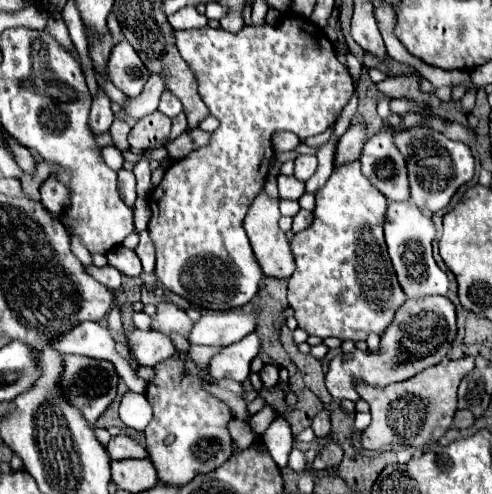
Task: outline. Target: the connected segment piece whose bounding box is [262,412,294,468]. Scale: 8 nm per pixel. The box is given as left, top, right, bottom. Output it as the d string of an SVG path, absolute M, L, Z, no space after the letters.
M284 412L278 414L278 418L268 426L268 430L264 432L262 438L264 438L274 462L280 468L284 468L288 464L288 454L292 450L292 438L294 438Z

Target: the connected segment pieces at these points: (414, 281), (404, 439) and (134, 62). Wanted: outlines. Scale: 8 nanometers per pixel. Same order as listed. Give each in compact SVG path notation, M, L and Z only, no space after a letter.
M388 202L384 236L390 260L394 264L396 276L408 300L418 300L424 296L448 296L448 276L438 268L432 258L432 240L434 240L434 222L420 212L414 202Z
M458 358L440 362L410 380L400 384L392 384L388 388L372 388L358 382L360 396L370 404L372 424L362 434L364 448L380 450L384 444L410 444L424 446L428 442L436 442L450 428L454 414L458 410L458 384L460 380L474 368L474 358Z
M126 40L112 48L112 60L108 60L108 78L116 88L134 98L142 92L148 76L148 68L142 64L140 56Z

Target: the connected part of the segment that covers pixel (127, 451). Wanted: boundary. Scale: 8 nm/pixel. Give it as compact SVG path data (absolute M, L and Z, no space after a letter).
M118 434L106 446L112 460L128 460L128 458L148 458L148 452L130 436Z

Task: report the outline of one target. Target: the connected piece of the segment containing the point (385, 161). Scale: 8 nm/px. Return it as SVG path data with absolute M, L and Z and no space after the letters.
M382 124L380 132L364 144L360 156L364 176L388 198L388 200L408 200L410 182L406 158L394 144L394 126Z

